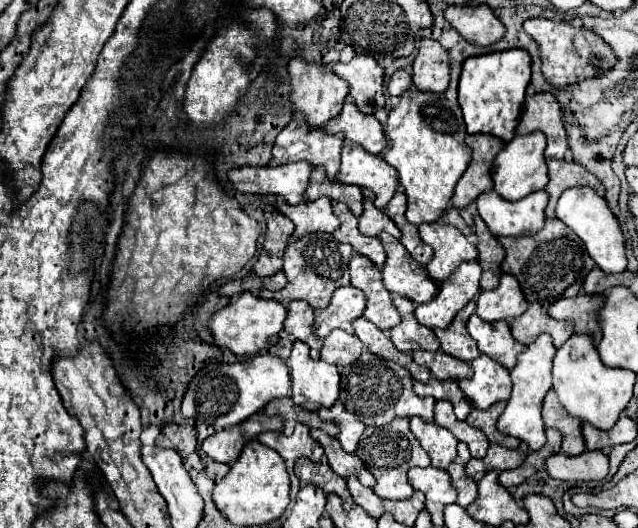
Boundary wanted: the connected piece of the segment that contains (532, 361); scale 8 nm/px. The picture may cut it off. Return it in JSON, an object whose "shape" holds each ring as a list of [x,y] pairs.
{"shape":[[[539,334],[535,342],[527,346],[525,352],[519,354],[517,366],[511,370],[513,380],[513,392],[507,400],[507,408],[497,420],[497,430],[503,434],[509,434],[513,438],[519,438],[529,444],[531,450],[539,450],[545,444],[545,426],[541,420],[541,404],[545,394],[551,390],[551,362],[555,356],[555,348],[551,344],[549,334]]]}

